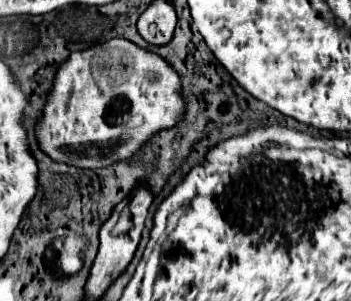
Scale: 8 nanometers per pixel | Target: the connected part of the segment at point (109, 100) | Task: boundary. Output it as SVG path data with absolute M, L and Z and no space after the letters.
M118 37L86 51L76 51L68 57L66 63L60 65L54 87L48 95L48 103L44 107L44 119L36 127L36 135L42 151L54 161L76 165L80 169L98 169L138 153L154 133L170 129L180 121L180 109L182 95L180 77L176 71L162 57Z

